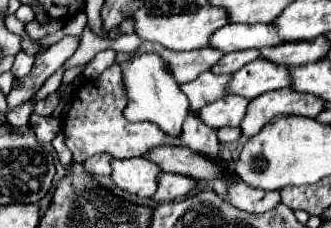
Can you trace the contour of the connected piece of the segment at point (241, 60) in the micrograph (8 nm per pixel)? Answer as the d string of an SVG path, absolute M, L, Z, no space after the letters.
M247 49L247 51L237 51L237 53L231 53L231 55L225 55L211 71L221 75L221 73L235 73L239 71L241 67L245 67L247 63L259 59L261 53L257 49Z

